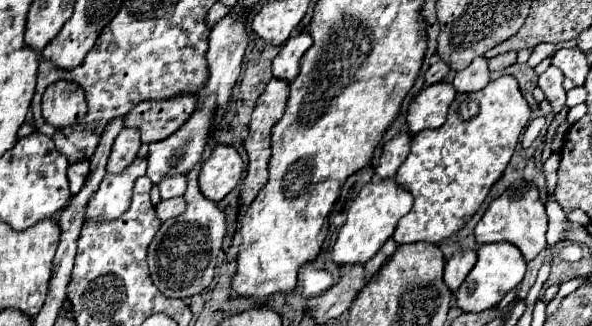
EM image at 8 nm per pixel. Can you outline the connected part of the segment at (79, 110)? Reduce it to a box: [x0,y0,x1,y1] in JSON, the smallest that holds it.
[43,81,85,127]

